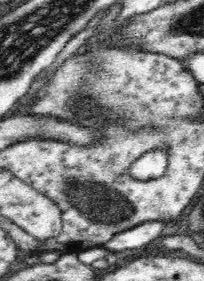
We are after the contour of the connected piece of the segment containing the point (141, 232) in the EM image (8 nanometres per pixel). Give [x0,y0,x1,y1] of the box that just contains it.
[104,219,163,251]

